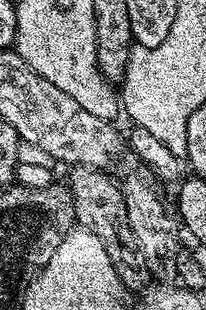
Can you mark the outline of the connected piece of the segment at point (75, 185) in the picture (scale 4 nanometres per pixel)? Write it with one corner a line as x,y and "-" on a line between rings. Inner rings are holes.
73,166
66,180
66,186
72,193
72,204
76,210
76,223
83,230
94,233
102,241
106,253
110,253
117,268
132,267
138,260
136,240
128,224
126,205
119,186
104,176
103,170
94,167

